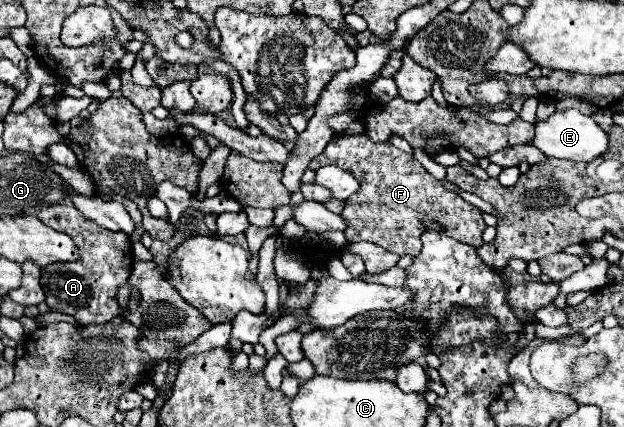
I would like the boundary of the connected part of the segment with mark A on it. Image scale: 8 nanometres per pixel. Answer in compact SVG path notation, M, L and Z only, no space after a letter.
M59 204L59 206L47 206L39 212L39 218L59 230L69 234L75 244L79 246L81 260L79 262L57 262L47 268L43 268L41 274L41 286L47 296L47 306L51 310L69 314L77 320L77 324L103 324L111 318L119 316L119 304L117 304L117 290L121 284L129 280L131 268L133 268L133 252L131 252L131 240L123 232L109 232L105 228L99 228L95 222L89 222L75 206L71 204Z

